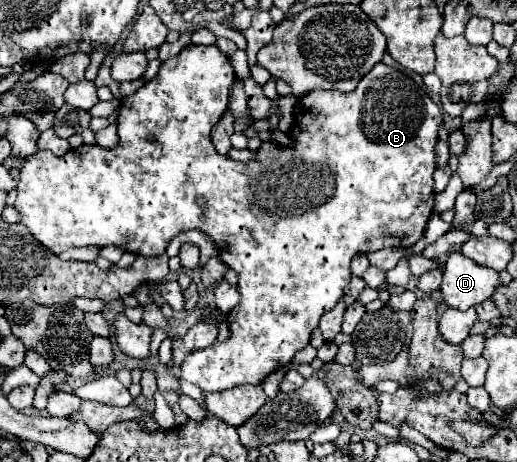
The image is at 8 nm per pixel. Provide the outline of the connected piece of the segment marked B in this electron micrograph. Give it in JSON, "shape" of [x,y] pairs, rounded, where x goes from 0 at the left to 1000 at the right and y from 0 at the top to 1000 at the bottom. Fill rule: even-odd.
{"shape":[[[368,95],[360,100],[348,117],[337,126],[313,134],[306,160],[282,177],[275,190],[267,190],[259,203],[244,208],[232,225],[228,242],[228,316],[224,320],[193,320],[186,312],[178,316],[151,316],[139,320],[132,333],[104,338],[93,325],[77,325],[66,338],[54,338],[43,372],[39,372],[39,398],[35,398],[35,429],[31,429],[31,450],[43,463],[43,485],[54,489],[62,511],[81,524],[89,537],[97,537],[104,550],[120,550],[132,537],[155,537],[166,528],[178,532],[213,532],[224,528],[248,545],[263,545],[275,554],[306,554],[317,550],[325,524],[344,511],[348,502],[360,498],[391,498],[406,506],[422,532],[422,554],[429,567],[460,589],[460,632],[464,632],[464,654],[441,675],[437,697],[445,710],[445,727],[433,740],[414,740],[402,753],[379,758],[375,766],[364,766],[352,784],[352,823],[364,823],[379,831],[391,848],[429,848],[445,844],[453,835],[468,831],[507,831],[518,810],[526,810],[538,797],[553,797],[569,766],[596,749],[603,714],[615,706],[619,684],[634,671],[642,671],[665,641],[665,628],[681,602],[677,593],[677,563],[692,545],[723,545],[735,537],[789,537],[801,532],[828,485],[828,472],[839,450],[839,407],[836,407],[836,377],[843,368],[843,338],[839,338],[839,316],[847,307],[847,277],[855,273],[855,242],[851,234],[832,216],[832,208],[778,152],[754,147],[747,139],[727,139],[689,186],[681,199],[658,199],[658,195],[607,195],[603,203],[592,203],[580,216],[580,229],[573,225],[569,234],[569,277],[565,277],[565,316],[534,316],[526,307],[507,307],[495,342],[503,342],[503,355],[464,355],[453,351],[437,338],[426,338],[406,303],[406,281],[418,273],[418,264],[429,255],[429,247],[441,234],[445,221],[445,190],[456,173],[453,143],[441,121],[433,121],[418,100],[391,100],[391,95]],[[499,398],[507,398],[507,420],[499,420]],[[379,424],[398,424],[398,450],[387,450],[379,442]],[[530,433],[542,433],[542,446],[530,442]]]}

